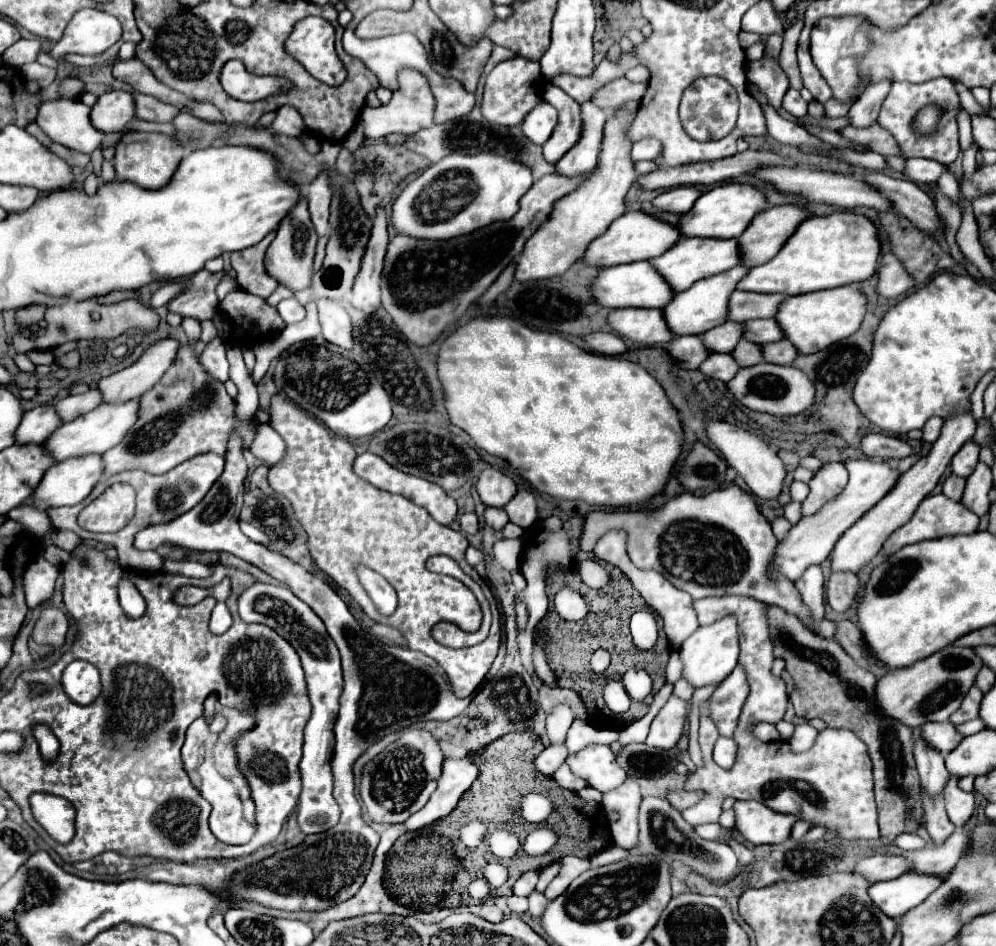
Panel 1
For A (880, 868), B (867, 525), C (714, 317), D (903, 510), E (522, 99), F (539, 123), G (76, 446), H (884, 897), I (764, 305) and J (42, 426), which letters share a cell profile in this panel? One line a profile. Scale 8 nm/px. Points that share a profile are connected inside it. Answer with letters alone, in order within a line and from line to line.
A
B D
C
E
F
G
H
I
J

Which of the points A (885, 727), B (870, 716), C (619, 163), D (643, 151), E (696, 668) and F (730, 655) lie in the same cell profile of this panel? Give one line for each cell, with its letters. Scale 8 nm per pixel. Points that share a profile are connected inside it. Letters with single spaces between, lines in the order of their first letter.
A B
C
D
E F

